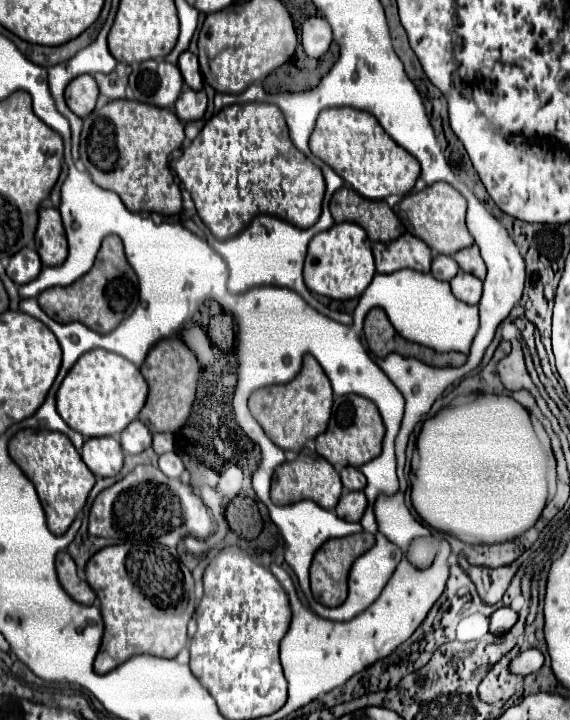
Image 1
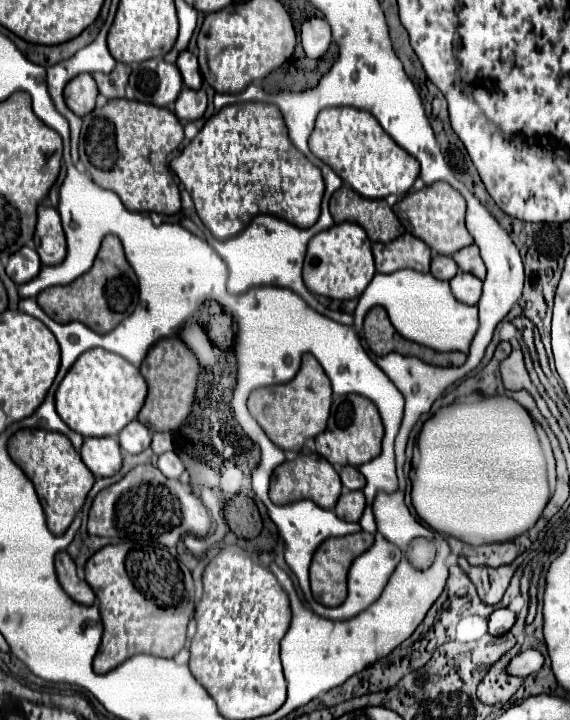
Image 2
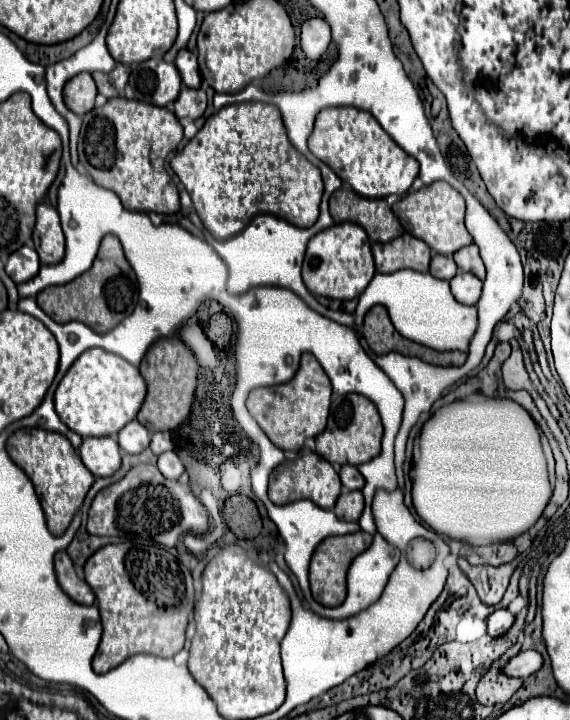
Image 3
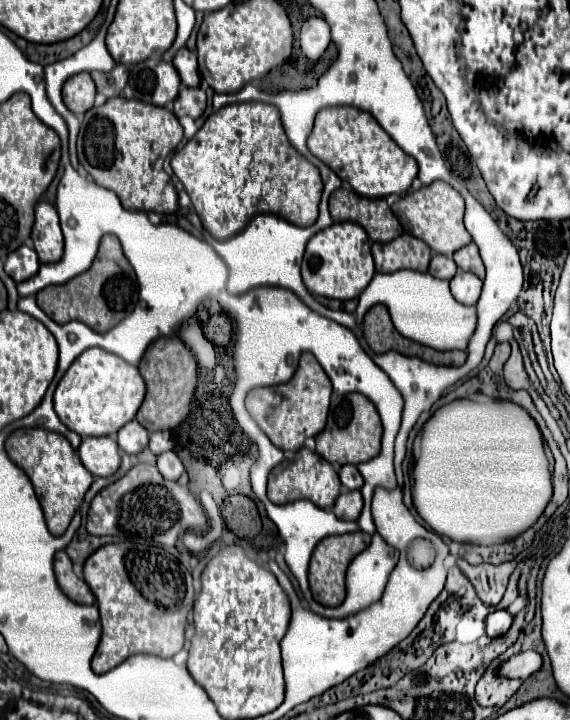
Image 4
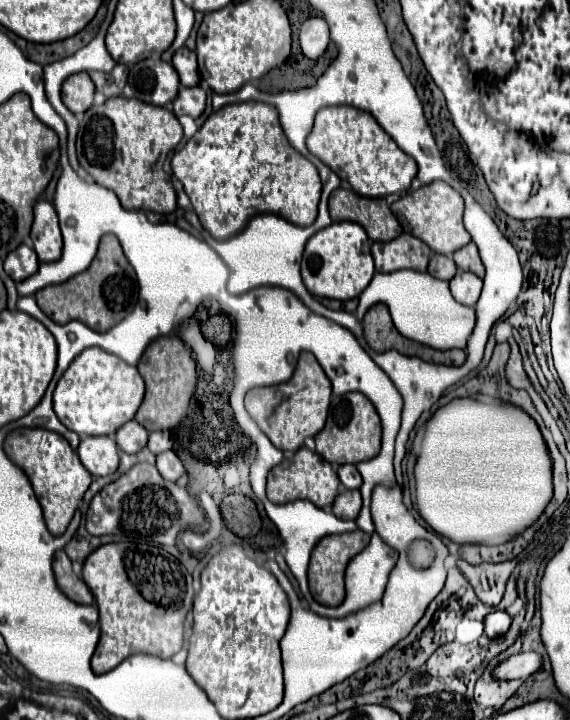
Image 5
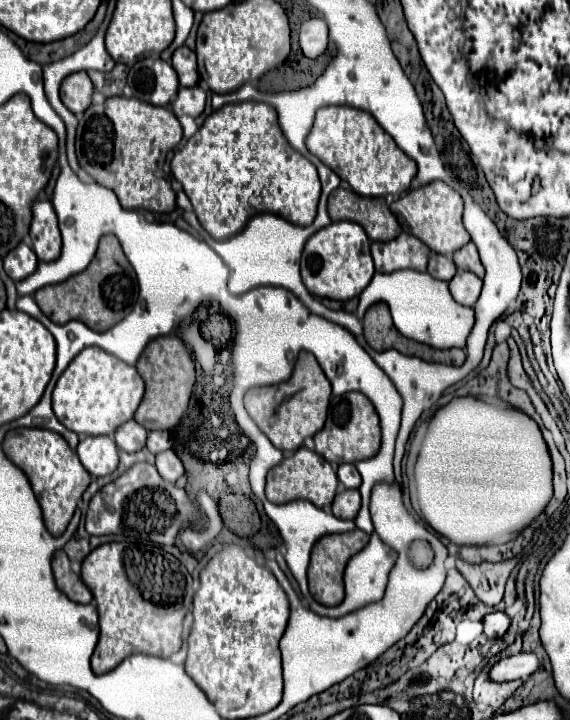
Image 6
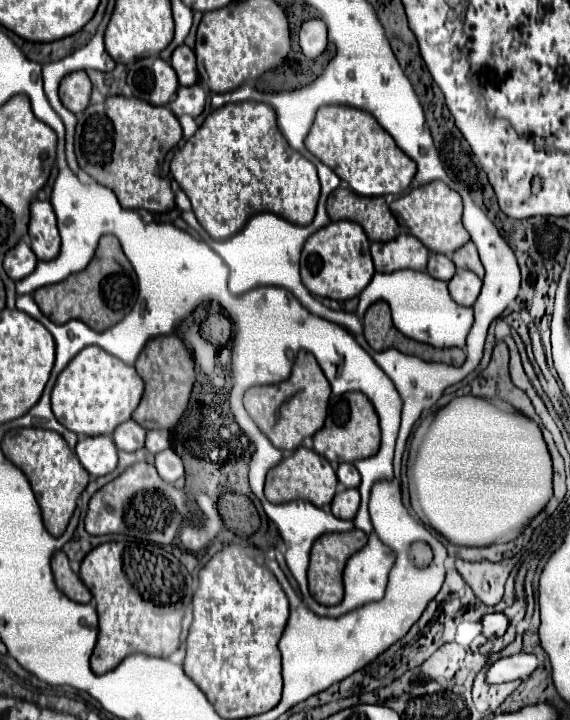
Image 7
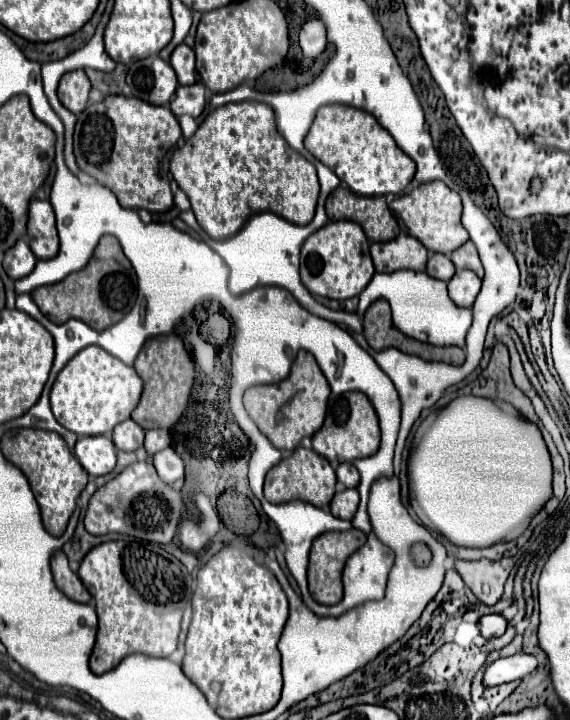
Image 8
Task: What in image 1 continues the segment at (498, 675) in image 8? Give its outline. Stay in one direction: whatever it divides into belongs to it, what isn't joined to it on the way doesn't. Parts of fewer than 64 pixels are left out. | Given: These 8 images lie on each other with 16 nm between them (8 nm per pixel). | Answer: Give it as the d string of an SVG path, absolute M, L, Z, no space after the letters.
M530 648L530 650L524 650L522 654L518 654L512 660L510 666L508 666L508 670L512 674L518 674L518 676L528 676L532 672L538 672L542 668L542 664L544 664L542 652L536 650L536 648Z

